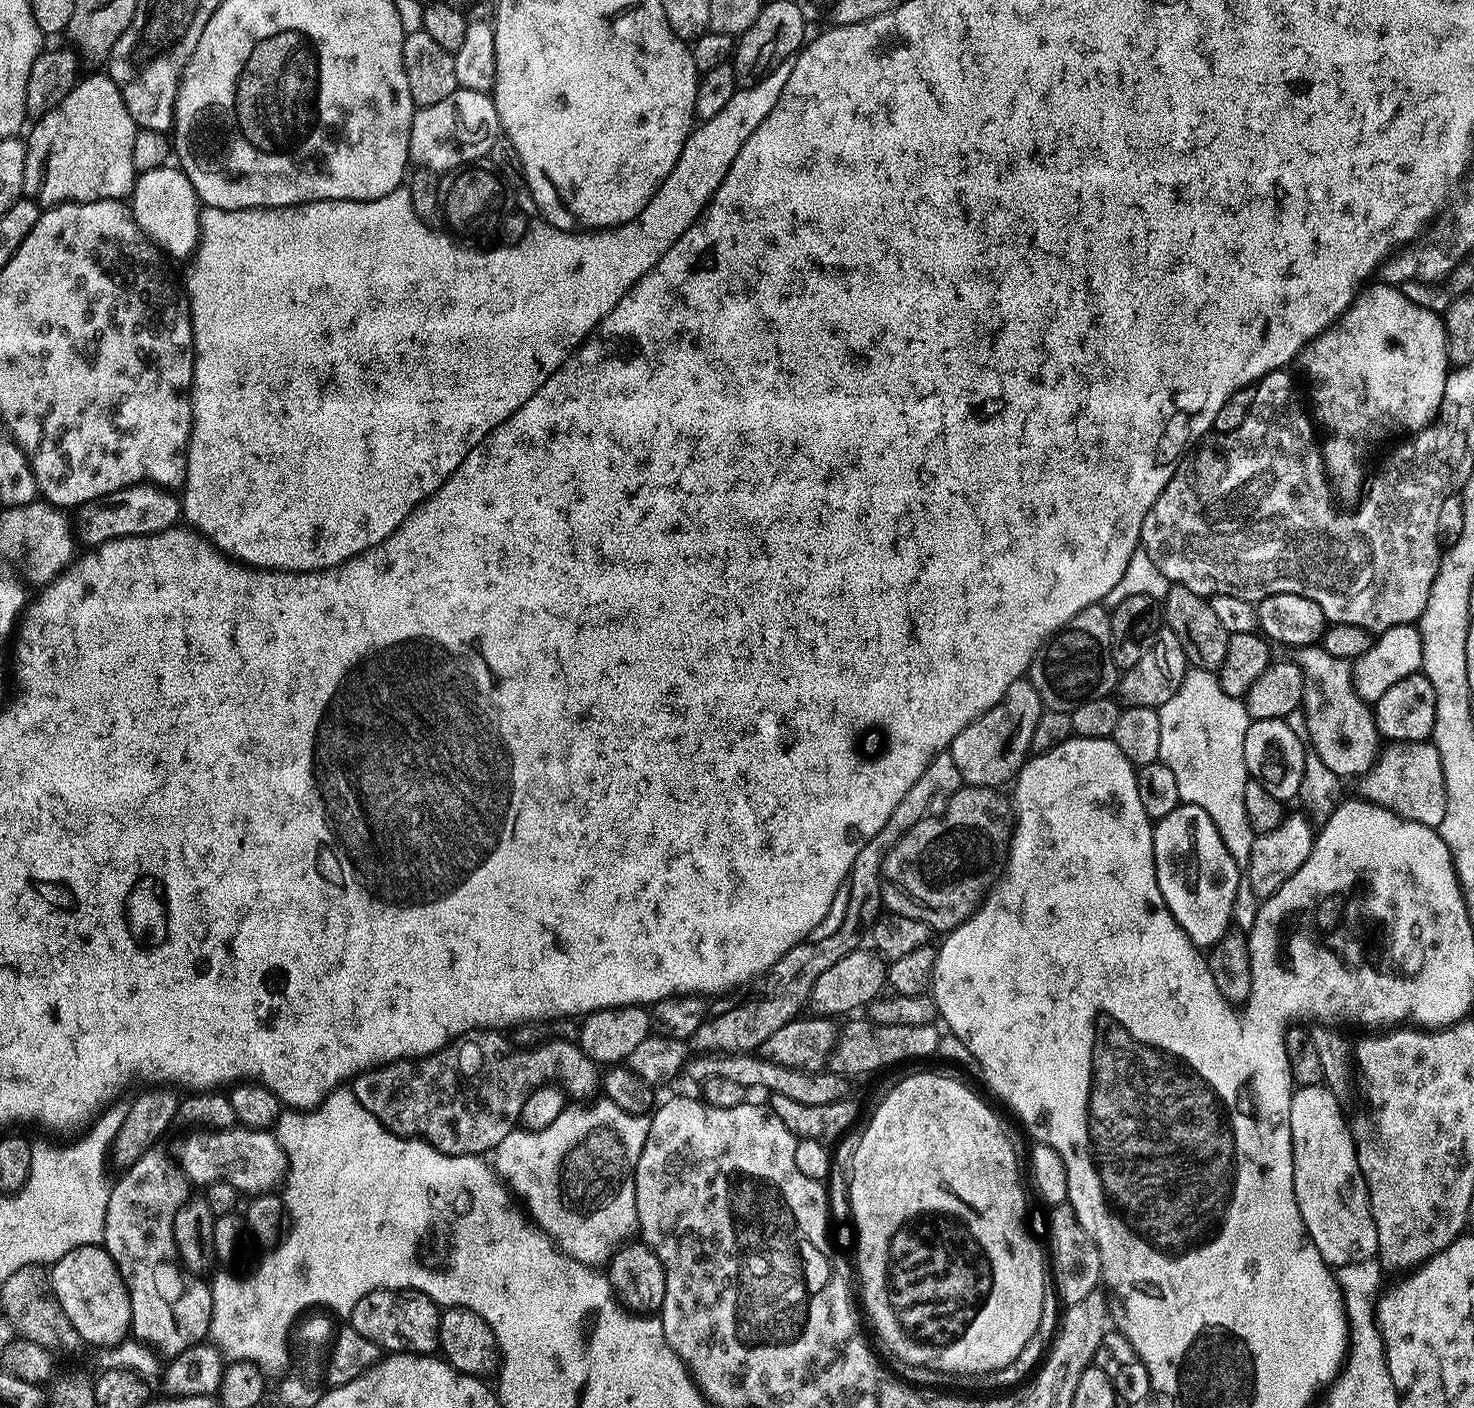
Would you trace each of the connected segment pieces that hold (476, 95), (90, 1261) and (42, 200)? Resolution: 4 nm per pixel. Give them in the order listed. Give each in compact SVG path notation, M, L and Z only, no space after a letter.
M457 87L450 98L442 98L442 102L434 102L434 106L426 106L413 115L408 155L417 165L443 174L483 161L480 159L491 153L494 142L501 136L498 110L491 95Z
M91 1244L70 1250L51 1265L50 1275L54 1294L85 1345L97 1344L97 1349L103 1350L119 1344L129 1335L132 1311L128 1288L114 1258L110 1258L103 1246Z
M101 74L101 76L85 75L75 86L74 90L70 90L70 94L66 94L66 98L62 98L62 102L58 102L58 106L54 110L50 110L45 116L39 117L35 121L36 124L32 128L32 133L26 136L26 170L24 171L24 196L31 198L41 206L55 206L57 204L85 204L86 202L94 202L95 200L119 200L123 201L125 197L131 193L132 185L136 182L138 175L134 166L134 138L138 131L134 118L130 118L130 110L126 110L126 102L122 98L120 88L113 82L111 76Z

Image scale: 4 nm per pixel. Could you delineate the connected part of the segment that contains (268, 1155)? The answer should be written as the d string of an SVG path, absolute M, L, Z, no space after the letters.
M233 1126L221 1128L219 1130L196 1130L196 1168L188 1168L186 1172L192 1172L193 1185L207 1186L213 1180L225 1180L230 1182L236 1191L241 1194L264 1194L281 1183L286 1171L284 1163L284 1152L280 1149L280 1143L276 1140L271 1131L258 1128L245 1128L243 1126Z

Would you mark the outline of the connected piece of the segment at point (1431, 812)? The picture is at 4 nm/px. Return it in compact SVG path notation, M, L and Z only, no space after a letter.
M1428 740L1392 742L1376 758L1376 765L1359 781L1359 795L1365 800L1389 808L1404 820L1439 829L1446 815L1446 782L1438 750Z

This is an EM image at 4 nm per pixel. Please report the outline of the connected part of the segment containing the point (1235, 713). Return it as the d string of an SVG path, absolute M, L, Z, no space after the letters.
M1191 667L1184 673L1183 682L1173 698L1159 708L1158 714L1161 723L1159 761L1173 771L1181 801L1206 810L1235 864L1242 870L1247 869L1256 837L1246 818L1245 808L1245 784L1250 779L1245 762L1245 736L1252 721L1248 709L1241 699L1222 690L1219 677L1215 673Z

